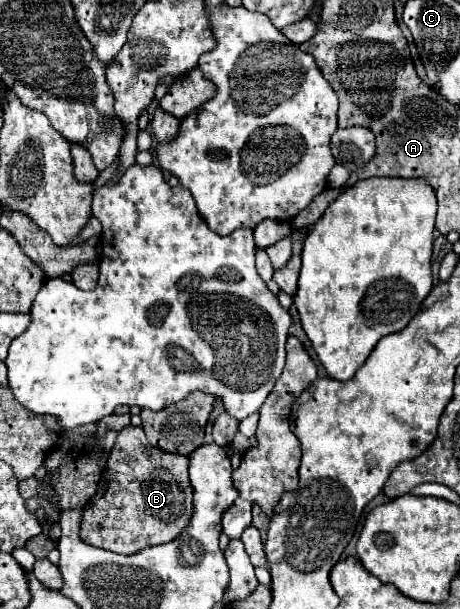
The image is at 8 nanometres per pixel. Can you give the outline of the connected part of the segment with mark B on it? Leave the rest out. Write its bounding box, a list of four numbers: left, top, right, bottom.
[81,425,193,555]

